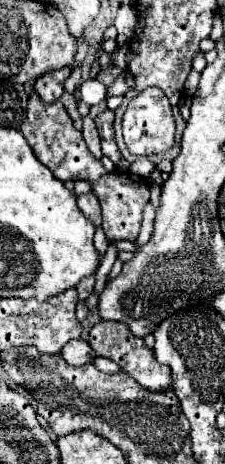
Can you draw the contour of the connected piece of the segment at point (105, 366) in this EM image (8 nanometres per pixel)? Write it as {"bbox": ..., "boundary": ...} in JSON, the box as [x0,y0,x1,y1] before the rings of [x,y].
{"bbox":[93,358,123,374],"boundary":[[[95,358],[93,364],[95,364],[101,372],[107,372],[107,374],[121,374],[121,372],[123,372],[123,369],[115,364],[115,362],[105,360],[105,358]]]}

